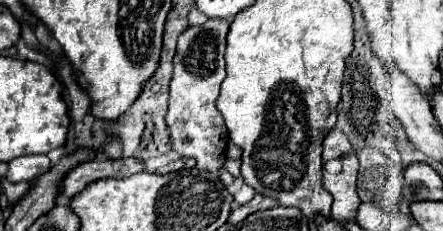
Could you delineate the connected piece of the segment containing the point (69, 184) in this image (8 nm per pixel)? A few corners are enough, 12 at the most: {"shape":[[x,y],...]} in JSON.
{"shape":[[95,158],[65,176],[59,200],[69,200],[101,178],[145,170],[137,158]]}

